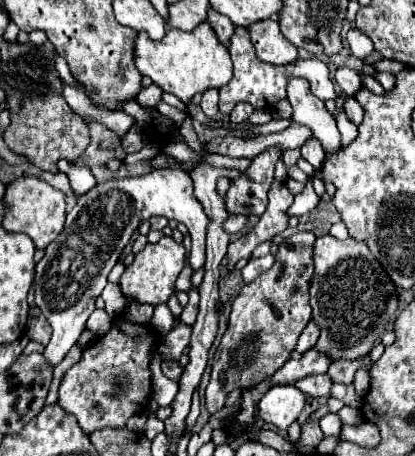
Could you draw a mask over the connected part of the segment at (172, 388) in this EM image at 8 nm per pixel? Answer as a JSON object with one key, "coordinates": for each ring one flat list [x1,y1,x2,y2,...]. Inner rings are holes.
{"coordinates":[[155,345,155,353,151,358,151,373,153,373,153,399,157,401,159,407,163,405,171,405,175,395,179,393,179,385,171,379,167,379,163,373,161,373,161,357,157,353,158,345]]}

